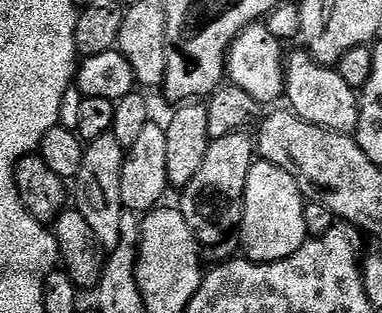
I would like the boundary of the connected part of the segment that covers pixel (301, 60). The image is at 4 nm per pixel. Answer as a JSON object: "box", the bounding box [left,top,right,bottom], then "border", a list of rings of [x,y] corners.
{"box":[285,51,358,134],"border":[[[309,51],[294,52],[285,57],[285,103],[290,103],[294,115],[333,132],[352,134],[358,129],[358,92],[333,67],[312,62]]]}

